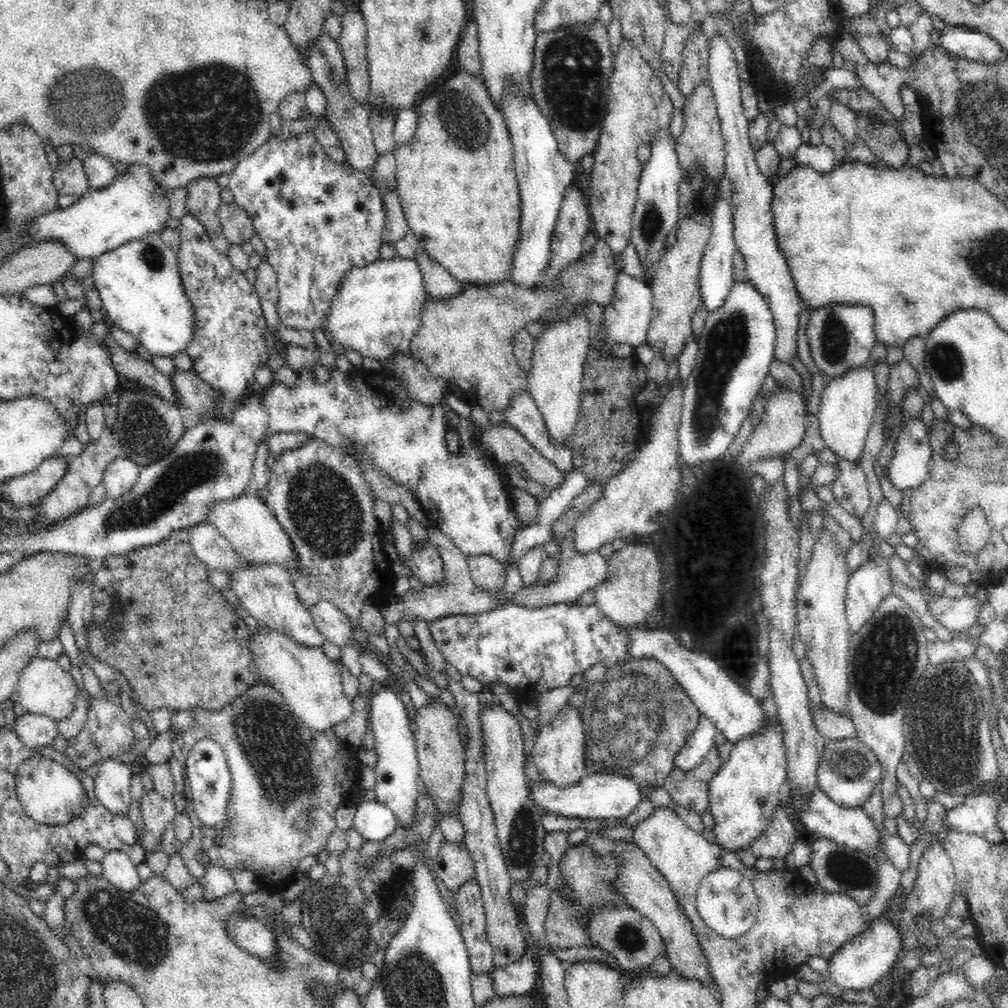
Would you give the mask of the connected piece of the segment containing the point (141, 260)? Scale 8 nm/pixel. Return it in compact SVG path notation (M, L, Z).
M161 235L127 242L117 249L101 254L93 264L90 276L101 299L101 309L108 314L111 324L132 334L152 356L172 358L186 353L185 350L189 348L197 330L197 315L194 314L193 302L182 284L177 251L170 248Z

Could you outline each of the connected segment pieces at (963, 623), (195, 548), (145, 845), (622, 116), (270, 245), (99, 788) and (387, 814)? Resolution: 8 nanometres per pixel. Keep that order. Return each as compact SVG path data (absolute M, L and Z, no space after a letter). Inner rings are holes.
M931 593L925 599L931 616L951 631L968 630L970 626L977 624L983 606L989 603L987 598L983 603L978 602L972 595L950 598Z
M204 522L188 528L192 552L207 567L234 570L239 564L239 554L214 525Z
M154 789L144 791L140 803L141 820L145 829L141 834L141 847L147 854L154 853L158 836L164 833L167 825L176 814L174 801L162 797Z
M623 36L614 52L613 70L609 78L609 96L607 111L597 148L593 150L595 158L590 182L590 216L594 220L594 232L611 248L613 252L622 252L631 240L631 218L637 199L637 186L642 170L642 163L636 156L636 150L642 144L650 145L650 134L656 128L669 128L675 110L670 97L666 95L661 81L654 75L654 69L642 58L640 50L629 38Z
M310 131L289 139L281 132L270 136L252 156L236 163L230 173L229 187L234 193L234 203L250 215L255 234L266 246L267 261L277 274L277 313L288 328L303 332L318 327L327 308L327 300L334 294L346 270L380 259L383 228L389 216L385 202L372 185L369 175L346 162L334 162Z
M106 757L100 764L97 764L99 771L95 776L95 795L98 800L112 816L122 816L132 812L130 804L132 804L132 796L130 795L130 778L132 778L132 769L130 764L126 764L116 757Z
M368 800L358 805L354 828L364 841L383 841L397 829L394 813L377 800Z

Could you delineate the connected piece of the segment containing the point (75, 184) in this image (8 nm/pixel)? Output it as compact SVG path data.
M74 157L70 160L60 160L54 168L53 183L62 195L82 197L90 189L86 181L83 160Z

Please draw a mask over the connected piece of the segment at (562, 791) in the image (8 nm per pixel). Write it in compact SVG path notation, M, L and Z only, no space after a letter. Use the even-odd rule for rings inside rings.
M612 773L584 775L578 782L564 788L539 779L529 785L529 788L531 799L537 806L547 809L552 814L572 816L572 818L616 818L619 821L628 818L636 810L636 806L644 800L644 794L636 782L624 775Z

